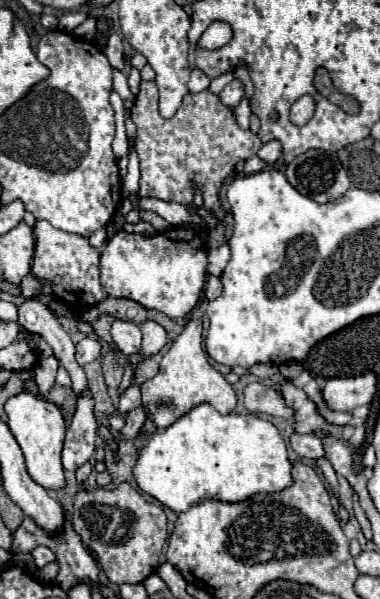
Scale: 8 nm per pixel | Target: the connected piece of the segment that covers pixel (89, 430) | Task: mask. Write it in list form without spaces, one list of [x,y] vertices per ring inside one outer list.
[[[87,390],[77,400],[77,410],[71,426],[67,428],[65,446],[63,446],[63,468],[75,472],[81,464],[89,462],[95,452],[97,440],[97,422],[93,414],[93,398]]]

